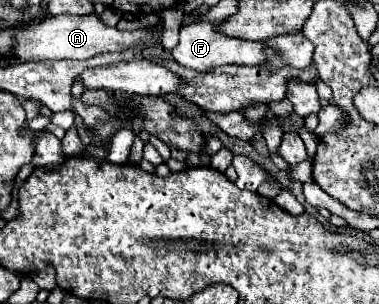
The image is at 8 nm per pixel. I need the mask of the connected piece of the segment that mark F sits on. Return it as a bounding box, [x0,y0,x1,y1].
[172,21,274,71]

